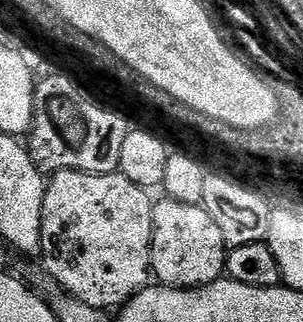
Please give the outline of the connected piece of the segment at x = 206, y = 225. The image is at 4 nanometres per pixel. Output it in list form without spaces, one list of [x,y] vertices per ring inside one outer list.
[[[164,196],[152,207],[152,272],[161,286],[198,288],[225,277],[229,245],[218,224],[200,204],[186,204]]]

